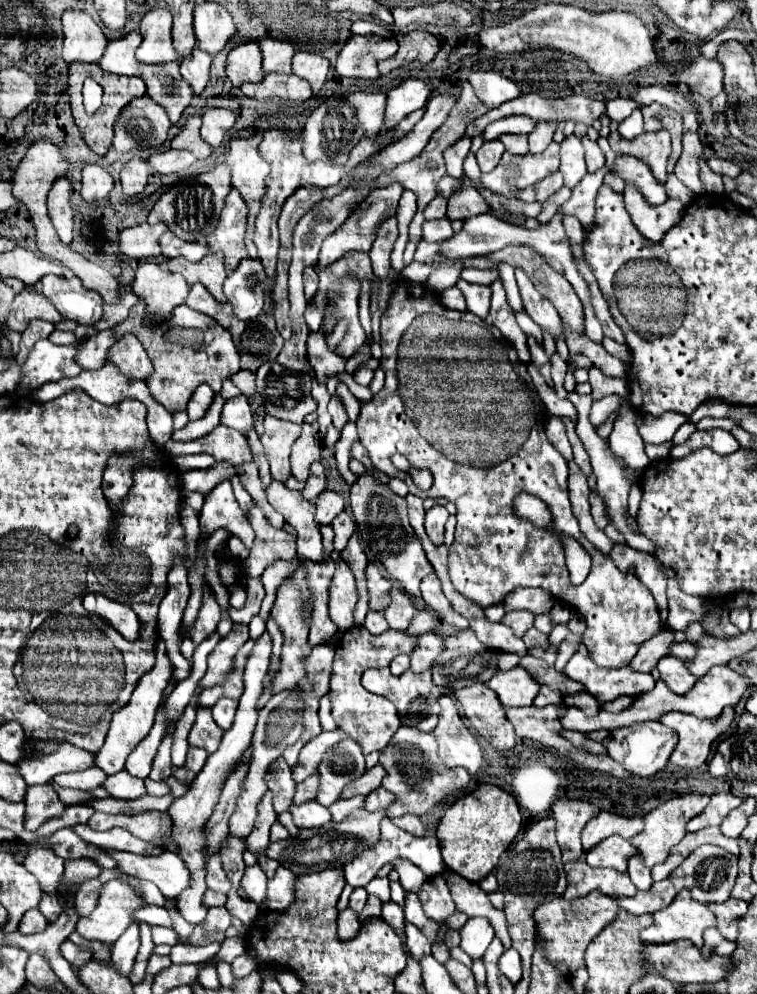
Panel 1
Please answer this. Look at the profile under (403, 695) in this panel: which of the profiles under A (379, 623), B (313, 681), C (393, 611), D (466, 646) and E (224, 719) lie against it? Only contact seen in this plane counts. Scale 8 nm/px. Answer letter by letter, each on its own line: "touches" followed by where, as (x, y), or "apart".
A: apart
B: apart
C: apart
D: touches (434, 683)
E: apart

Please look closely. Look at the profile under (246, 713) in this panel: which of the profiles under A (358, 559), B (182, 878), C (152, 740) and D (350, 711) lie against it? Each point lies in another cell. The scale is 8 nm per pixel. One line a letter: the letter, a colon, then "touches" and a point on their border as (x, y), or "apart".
A: apart
B: touches (188, 872)
C: apart
D: apart

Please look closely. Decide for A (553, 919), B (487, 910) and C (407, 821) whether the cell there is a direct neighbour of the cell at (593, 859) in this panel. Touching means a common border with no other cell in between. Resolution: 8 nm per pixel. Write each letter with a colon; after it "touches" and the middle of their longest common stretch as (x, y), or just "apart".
A: apart
B: apart
C: apart

